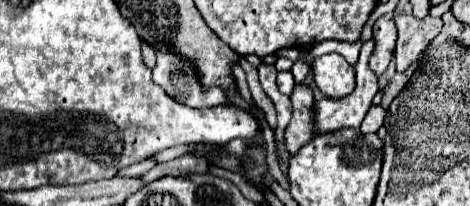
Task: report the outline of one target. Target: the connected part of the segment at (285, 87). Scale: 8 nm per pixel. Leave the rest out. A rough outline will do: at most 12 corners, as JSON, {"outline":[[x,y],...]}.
{"outline":[[290,71],[278,73],[278,89],[290,95],[294,89],[294,77]]}

